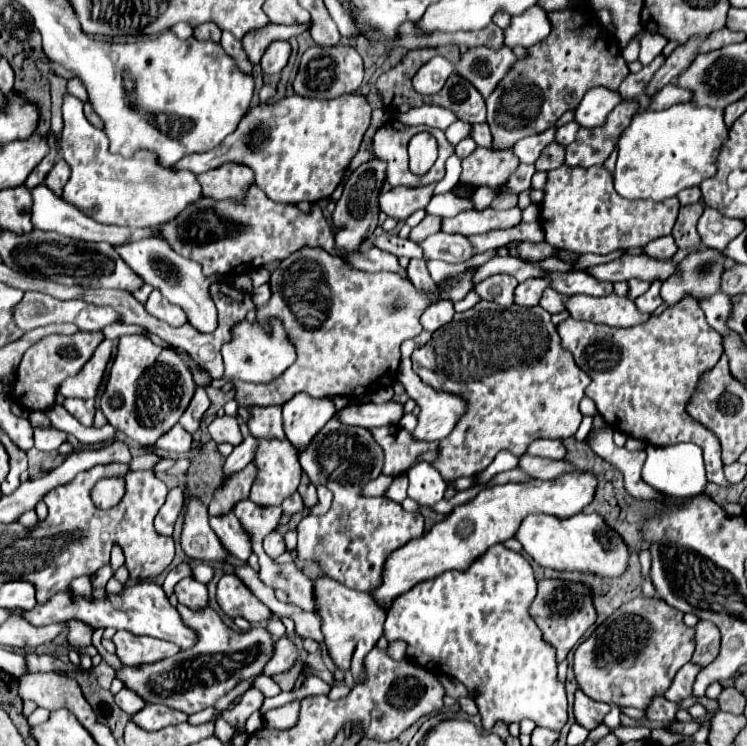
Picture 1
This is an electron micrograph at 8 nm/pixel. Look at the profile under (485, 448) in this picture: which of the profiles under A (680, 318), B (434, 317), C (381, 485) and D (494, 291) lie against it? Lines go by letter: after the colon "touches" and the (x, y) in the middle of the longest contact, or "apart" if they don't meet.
A: touches (574, 360)
B: touches (445, 323)
C: apart
D: touches (497, 303)

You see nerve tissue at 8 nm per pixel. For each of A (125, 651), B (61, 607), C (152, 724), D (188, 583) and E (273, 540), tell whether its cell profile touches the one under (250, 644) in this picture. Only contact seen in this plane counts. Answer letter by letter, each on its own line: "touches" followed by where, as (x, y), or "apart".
A: touches (152, 662)
B: touches (189, 626)
C: touches (170, 707)
D: touches (193, 608)
E: apart

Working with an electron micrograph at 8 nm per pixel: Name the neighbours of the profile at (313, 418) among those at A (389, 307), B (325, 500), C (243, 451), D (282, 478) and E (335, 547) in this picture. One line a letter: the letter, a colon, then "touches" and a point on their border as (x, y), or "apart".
A: touches (307, 394)
B: apart
C: apart
D: touches (293, 445)
E: touches (317, 432)

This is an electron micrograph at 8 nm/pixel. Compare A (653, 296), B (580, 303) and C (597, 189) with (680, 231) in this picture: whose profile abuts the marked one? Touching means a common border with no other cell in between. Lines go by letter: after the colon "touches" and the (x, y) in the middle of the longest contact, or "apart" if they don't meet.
A: apart
B: apart
C: touches (675, 219)

